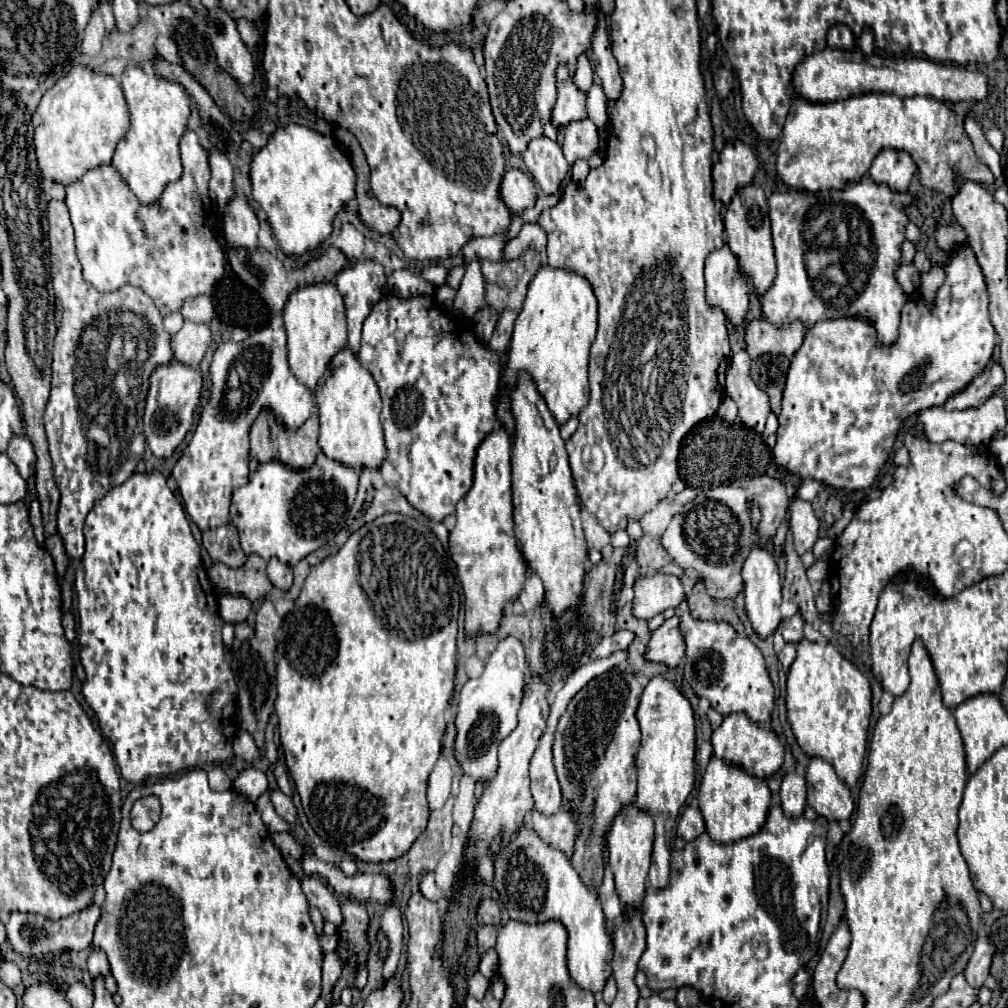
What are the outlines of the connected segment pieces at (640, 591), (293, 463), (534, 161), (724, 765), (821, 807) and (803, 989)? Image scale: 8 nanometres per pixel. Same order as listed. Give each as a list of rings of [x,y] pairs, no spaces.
[[[658,573],[634,583],[634,615],[638,619],[652,619],[670,607],[678,607],[682,601],[684,585],[676,575]]]
[[[264,409],[258,419],[254,421],[252,429],[250,429],[250,455],[258,461],[268,461],[268,459],[278,459],[282,463],[286,463],[292,469],[306,469],[308,465],[312,465],[312,461],[316,459],[320,447],[318,447],[318,429],[320,429],[320,421],[318,415],[312,415],[302,427],[298,427],[296,431],[282,427],[274,413]]]
[[[548,137],[534,139],[522,153],[522,159],[528,173],[546,195],[556,195],[560,191],[568,173],[568,163],[556,141],[550,141]]]
[[[712,757],[702,775],[698,801],[708,835],[720,843],[732,843],[760,831],[760,825],[764,825],[764,817],[770,807],[770,789],[764,779],[750,775],[740,765]]]
[[[812,757],[808,771],[808,805],[830,821],[850,819],[854,801],[848,787],[838,779],[832,765],[820,757]]]
[[[800,969],[800,973],[796,973],[794,977],[794,995],[802,999],[808,991],[810,991],[810,975],[806,969]]]

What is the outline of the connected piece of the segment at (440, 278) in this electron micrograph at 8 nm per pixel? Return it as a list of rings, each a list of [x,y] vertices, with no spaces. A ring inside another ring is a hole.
[[[430,265],[430,267],[422,269],[422,277],[434,285],[442,285],[446,281],[446,275],[448,275],[448,271],[442,265]]]

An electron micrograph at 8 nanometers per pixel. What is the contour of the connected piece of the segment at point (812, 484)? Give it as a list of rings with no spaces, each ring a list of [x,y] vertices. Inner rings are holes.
[[[804,479],[804,483],[800,485],[800,489],[796,491],[798,497],[804,497],[804,501],[812,501],[820,491],[824,491],[824,483],[816,481],[816,479]]]

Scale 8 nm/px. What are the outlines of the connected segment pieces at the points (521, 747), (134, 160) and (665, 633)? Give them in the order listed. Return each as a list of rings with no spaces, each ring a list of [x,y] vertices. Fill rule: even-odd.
[[[532,673],[530,681],[524,687],[524,697],[518,713],[518,727],[498,745],[498,771],[496,777],[488,781],[484,795],[480,797],[476,811],[474,811],[474,821],[470,827],[470,837],[468,837],[468,847],[466,847],[466,859],[476,861],[474,869],[480,879],[484,879],[486,885],[492,885],[492,855],[490,855],[490,843],[492,839],[504,831],[504,845],[514,837],[516,829],[524,823],[526,811],[534,807],[532,795],[530,795],[530,779],[528,779],[528,765],[534,755],[534,751],[540,745],[540,739],[546,731],[546,721],[550,715],[550,705],[548,705],[548,693],[550,687],[542,675]]]
[[[128,67],[122,73],[122,89],[130,109],[130,129],[120,139],[112,165],[122,173],[140,203],[148,205],[158,201],[168,181],[176,181],[182,175],[178,143],[188,129],[192,99],[180,83],[146,73],[140,67]]]
[[[674,615],[672,619],[666,619],[664,625],[652,633],[652,639],[648,643],[646,659],[654,663],[664,663],[668,667],[676,667],[680,659],[686,655],[686,641],[680,631],[680,617]]]

